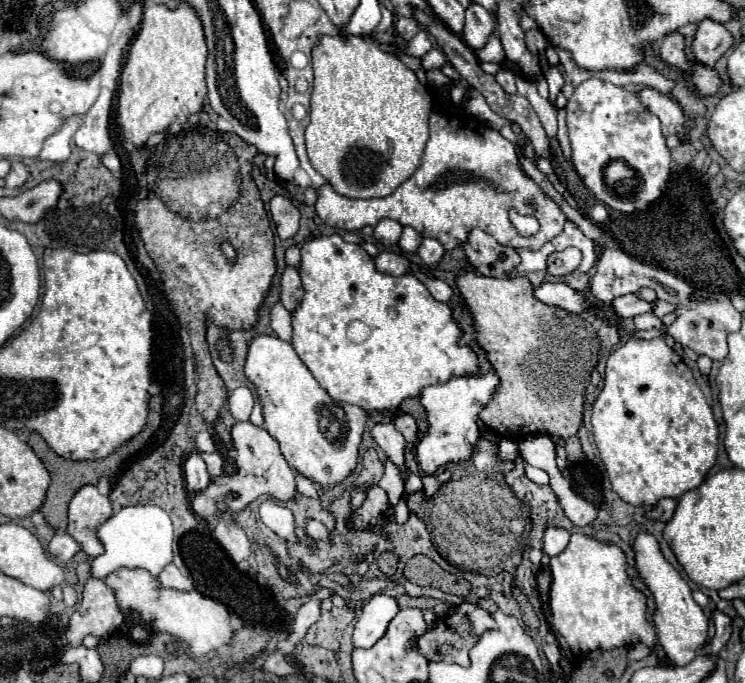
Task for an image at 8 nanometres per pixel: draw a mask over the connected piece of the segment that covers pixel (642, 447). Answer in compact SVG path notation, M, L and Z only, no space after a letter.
M628 339L624 345L620 345L616 351L612 351L612 355L606 361L606 375L604 375L604 389L600 391L594 409L592 409L592 433L594 433L594 441L596 447L600 451L600 457L606 465L606 471L610 475L610 483L614 487L614 491L620 495L620 499L624 499L630 505L640 505L640 507L654 507L660 499L664 497L682 497L686 491L698 487L704 477L708 475L708 471L714 467L716 463L716 455L718 455L718 425L714 421L712 409L704 399L704 393L700 389L700 385L696 383L692 371L686 367L686 363L680 359L680 355L668 347L668 343L664 339Z

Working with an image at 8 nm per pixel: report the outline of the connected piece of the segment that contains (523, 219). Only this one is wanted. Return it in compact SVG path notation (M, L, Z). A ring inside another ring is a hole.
M510 209L508 215L510 215L510 223L516 227L516 231L518 231L522 237L532 237L532 235L538 233L540 225L538 225L538 221L536 221L534 215L522 215L522 213L518 213L516 209Z

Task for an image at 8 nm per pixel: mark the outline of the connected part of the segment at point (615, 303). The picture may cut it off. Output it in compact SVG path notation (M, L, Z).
M634 293L616 297L616 299L612 299L608 305L610 305L610 307L616 311L616 315L622 317L622 319L626 319L626 317L636 317L636 315L648 313L648 311L652 309L652 303L638 299Z

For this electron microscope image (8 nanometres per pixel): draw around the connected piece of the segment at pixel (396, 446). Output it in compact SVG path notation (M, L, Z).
M378 423L372 429L372 437L380 445L380 449L386 453L388 461L392 461L400 469L400 477L406 483L408 475L410 475L410 471L406 467L406 459L404 459L406 439L396 431L396 427L392 423Z

